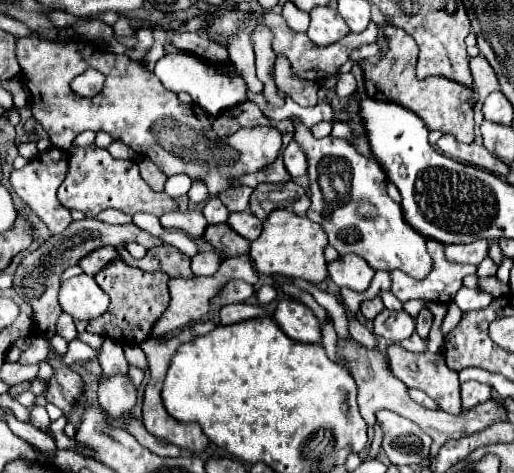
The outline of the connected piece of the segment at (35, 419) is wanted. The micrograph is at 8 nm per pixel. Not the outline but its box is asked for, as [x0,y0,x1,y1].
[29,407,51,431]

